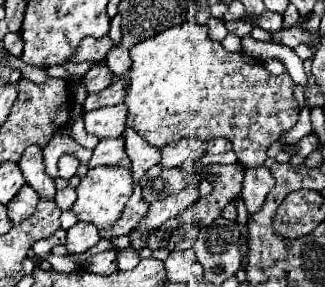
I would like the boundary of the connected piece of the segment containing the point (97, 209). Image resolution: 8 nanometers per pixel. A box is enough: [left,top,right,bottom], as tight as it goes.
[71,167,133,229]

